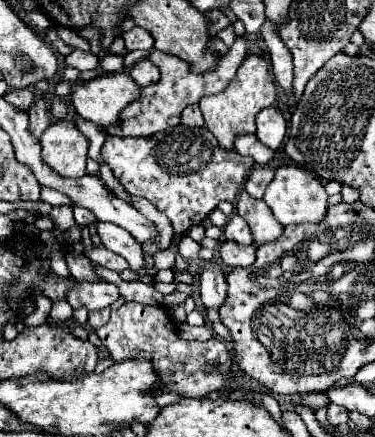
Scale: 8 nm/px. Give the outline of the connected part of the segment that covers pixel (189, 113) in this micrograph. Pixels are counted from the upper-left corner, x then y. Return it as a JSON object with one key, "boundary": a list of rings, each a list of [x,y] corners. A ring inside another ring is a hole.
{"boundary":[[[190,105],[182,111],[182,125],[190,127],[190,129],[204,125],[204,119],[202,119],[202,113],[200,113],[198,105]]]}

